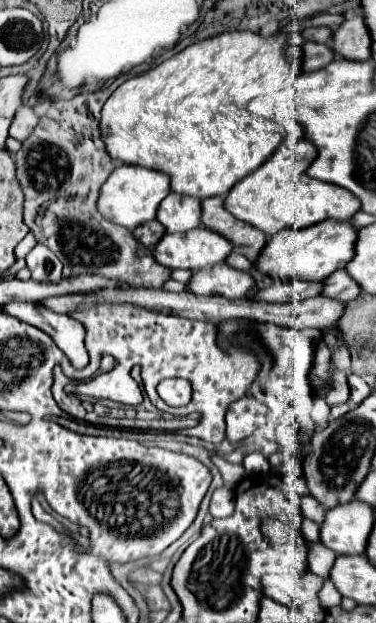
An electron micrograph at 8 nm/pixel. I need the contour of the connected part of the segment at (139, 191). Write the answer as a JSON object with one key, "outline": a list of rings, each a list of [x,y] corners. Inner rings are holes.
{"outline":[[[117,166],[99,190],[97,210],[105,220],[133,230],[133,228],[155,218],[159,202],[169,192],[171,192],[169,190],[169,178],[165,178],[165,174],[155,172],[155,170],[145,170],[141,166]]]}

